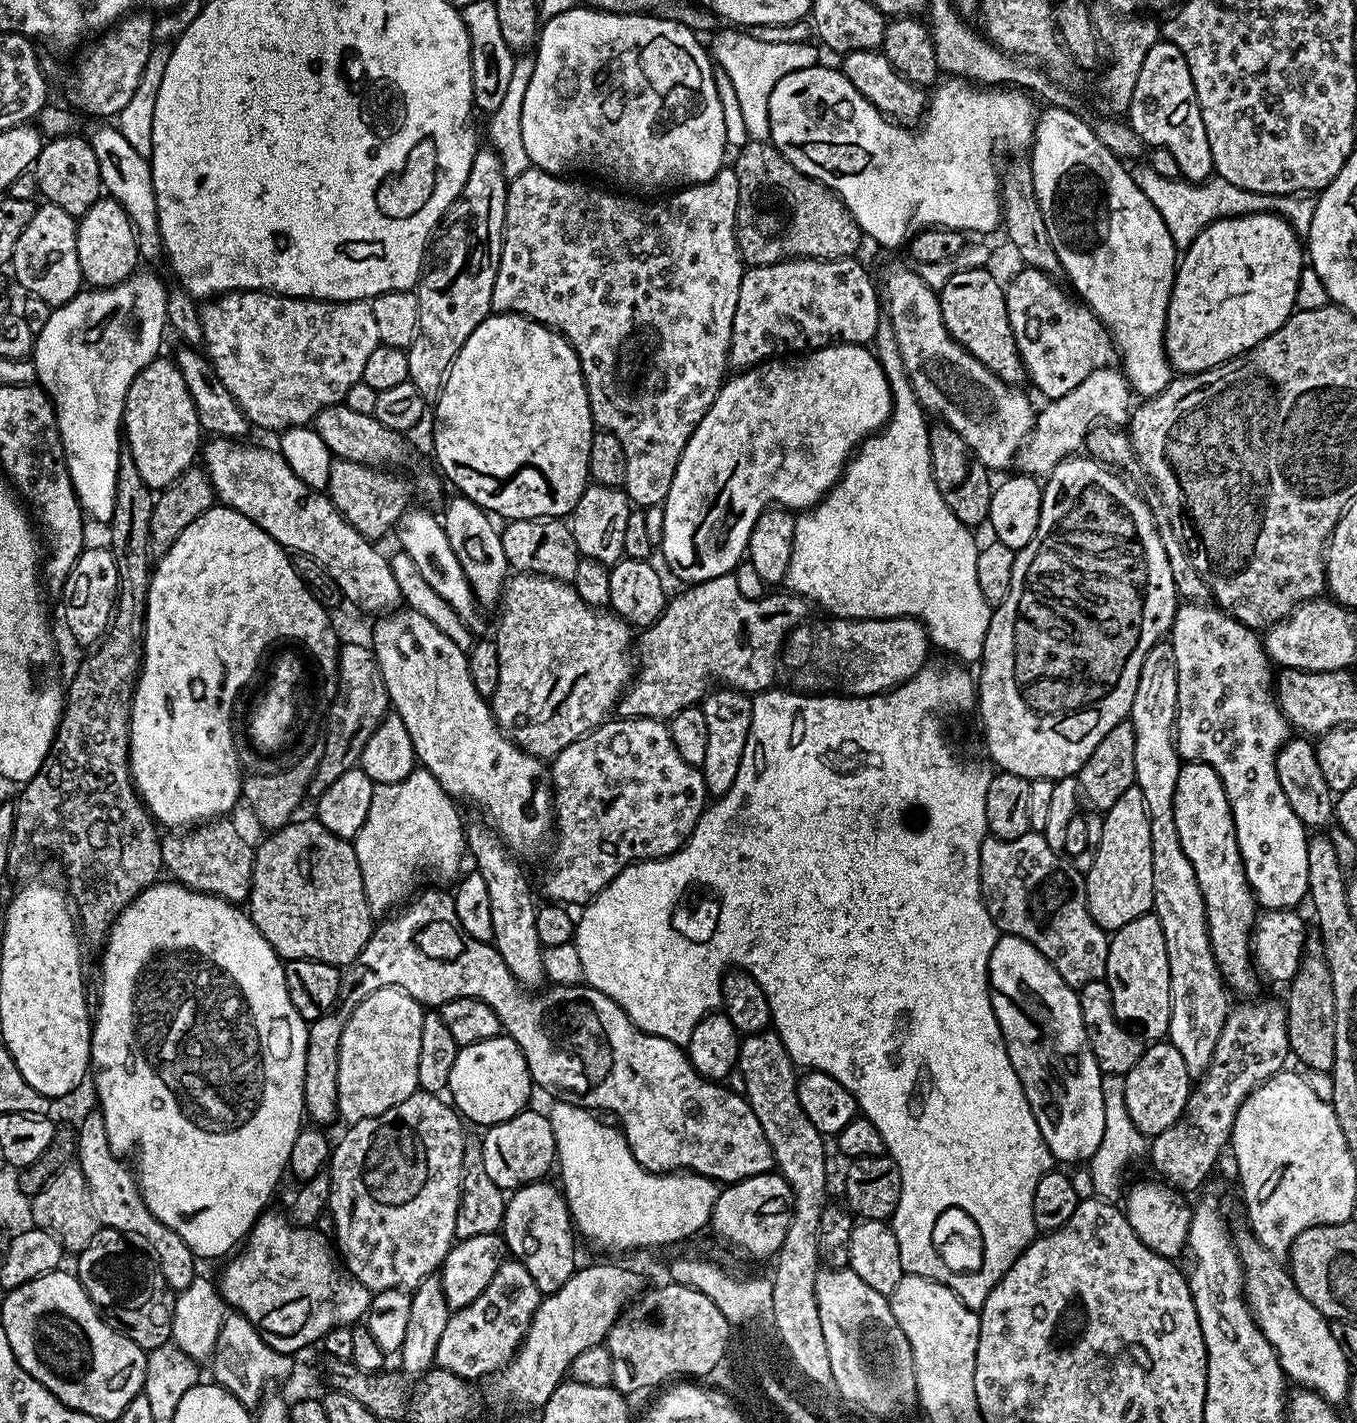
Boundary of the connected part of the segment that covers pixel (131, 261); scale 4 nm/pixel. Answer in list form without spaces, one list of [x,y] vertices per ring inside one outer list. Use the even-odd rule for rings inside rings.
[[[101,198],[90,206],[90,210],[84,216],[79,217],[76,226],[76,245],[78,246],[78,266],[80,275],[85,285],[93,289],[113,288],[116,284],[123,284],[133,275],[132,270],[138,261],[138,241],[136,229],[132,227],[132,219],[126,214],[126,210],[111,198]]]

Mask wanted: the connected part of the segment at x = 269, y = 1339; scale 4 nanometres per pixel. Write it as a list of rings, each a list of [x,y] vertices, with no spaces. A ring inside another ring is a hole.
[[[272,1211],[260,1213],[242,1247],[227,1261],[229,1264],[218,1279],[218,1289],[225,1305],[248,1319],[269,1346],[278,1352],[297,1354],[307,1344],[312,1344],[315,1340],[316,1343],[323,1341],[332,1328],[352,1326],[363,1321],[372,1304],[373,1293],[345,1268],[329,1237],[322,1235],[315,1226],[301,1228],[292,1223],[283,1211]]]

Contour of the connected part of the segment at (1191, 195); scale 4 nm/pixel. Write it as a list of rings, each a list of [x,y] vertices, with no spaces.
[[[1140,162],[1135,167],[1132,166],[1130,174],[1138,190],[1149,198],[1151,204],[1162,216],[1170,232],[1171,240],[1178,250],[1192,245],[1193,239],[1201,233],[1202,229],[1214,221],[1232,216],[1247,216],[1250,213],[1273,212],[1288,221],[1298,236],[1306,238],[1316,209],[1317,199],[1312,196],[1266,195],[1261,192],[1242,190],[1241,187],[1234,186],[1233,183],[1226,182],[1225,179],[1217,176],[1209,177],[1203,182],[1164,179],[1144,162]]]

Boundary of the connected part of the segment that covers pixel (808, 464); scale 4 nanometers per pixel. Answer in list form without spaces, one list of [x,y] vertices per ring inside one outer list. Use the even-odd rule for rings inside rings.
[[[831,344],[825,348],[813,348],[803,354],[791,358],[773,358],[763,364],[753,364],[752,367],[729,375],[718,390],[710,410],[698,422],[686,450],[682,450],[682,458],[676,463],[676,473],[664,506],[664,537],[658,541],[659,547],[664,547],[664,560],[668,568],[680,580],[688,580],[689,585],[701,584],[703,580],[727,576],[736,565],[745,559],[748,550],[750,530],[754,530],[754,522],[770,506],[779,506],[789,510],[807,510],[825,496],[840,480],[844,465],[859,448],[861,441],[873,432],[885,427],[888,415],[892,413],[892,391],[888,385],[888,375],[882,370],[875,351],[863,344]]]

